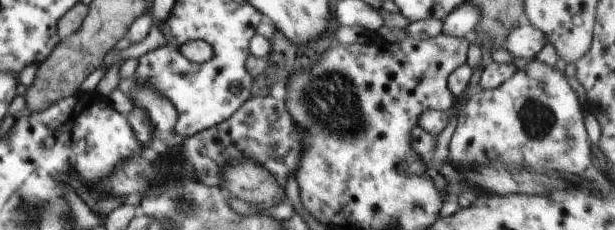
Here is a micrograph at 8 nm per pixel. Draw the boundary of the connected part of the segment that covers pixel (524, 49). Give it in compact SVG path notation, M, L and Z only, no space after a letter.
M526 20L521 21L507 36L504 48L519 58L535 59L548 43L546 34Z

